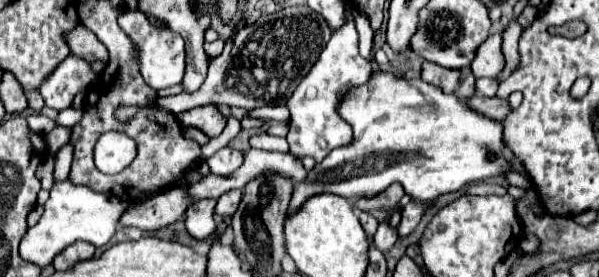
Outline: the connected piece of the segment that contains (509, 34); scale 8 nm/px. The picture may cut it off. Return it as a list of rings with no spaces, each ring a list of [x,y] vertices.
[[[511,19],[507,29],[503,31],[503,55],[505,55],[505,69],[511,73],[517,67],[519,61],[519,53],[517,53],[517,39],[519,39],[519,31],[517,31],[517,21]]]

